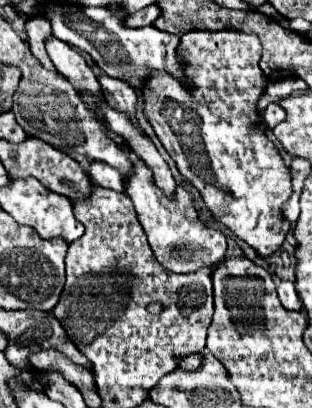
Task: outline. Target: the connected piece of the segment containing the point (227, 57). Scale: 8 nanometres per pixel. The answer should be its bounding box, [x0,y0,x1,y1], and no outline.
[142,29,292,257]

